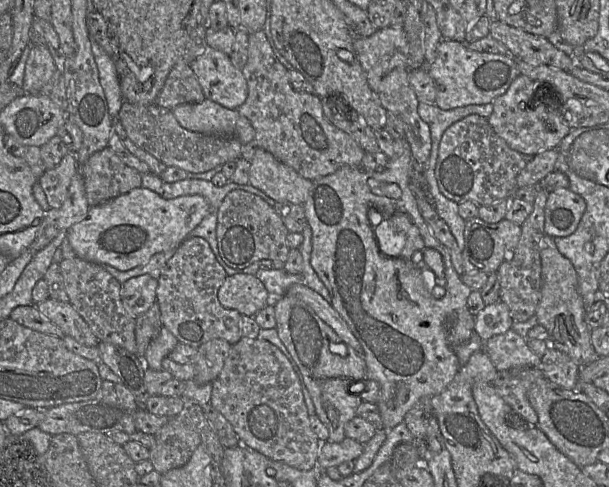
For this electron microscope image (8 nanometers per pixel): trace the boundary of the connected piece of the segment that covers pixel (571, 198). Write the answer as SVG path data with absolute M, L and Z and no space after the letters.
M568 189L548 193L545 232L551 237L569 237L578 228L588 209L586 200Z

